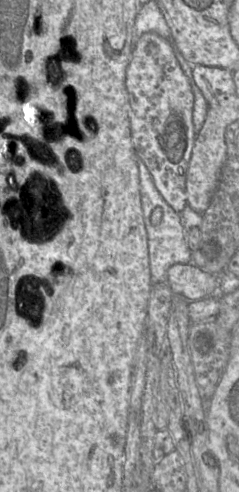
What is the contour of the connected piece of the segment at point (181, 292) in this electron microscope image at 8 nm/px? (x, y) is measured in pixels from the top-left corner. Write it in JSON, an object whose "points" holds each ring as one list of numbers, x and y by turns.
{"points":[[174,264,168,269,167,283,175,296,197,301,217,294,219,279,194,264]]}

